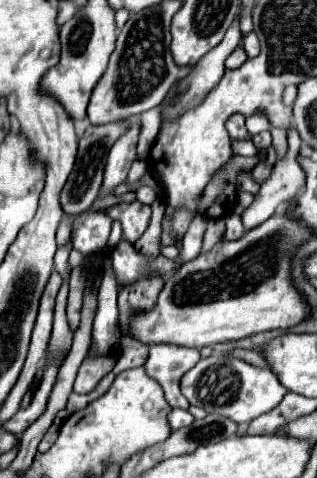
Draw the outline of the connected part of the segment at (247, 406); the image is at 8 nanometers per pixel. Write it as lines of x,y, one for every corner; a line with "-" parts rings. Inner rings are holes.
226,356
202,358
192,370
188,370
182,376
180,388
192,406
200,406
208,414
226,416
238,424
252,422
260,414
272,410
286,394
284,386
280,386
276,374
272,374
270,370
256,368
240,358
226,358

